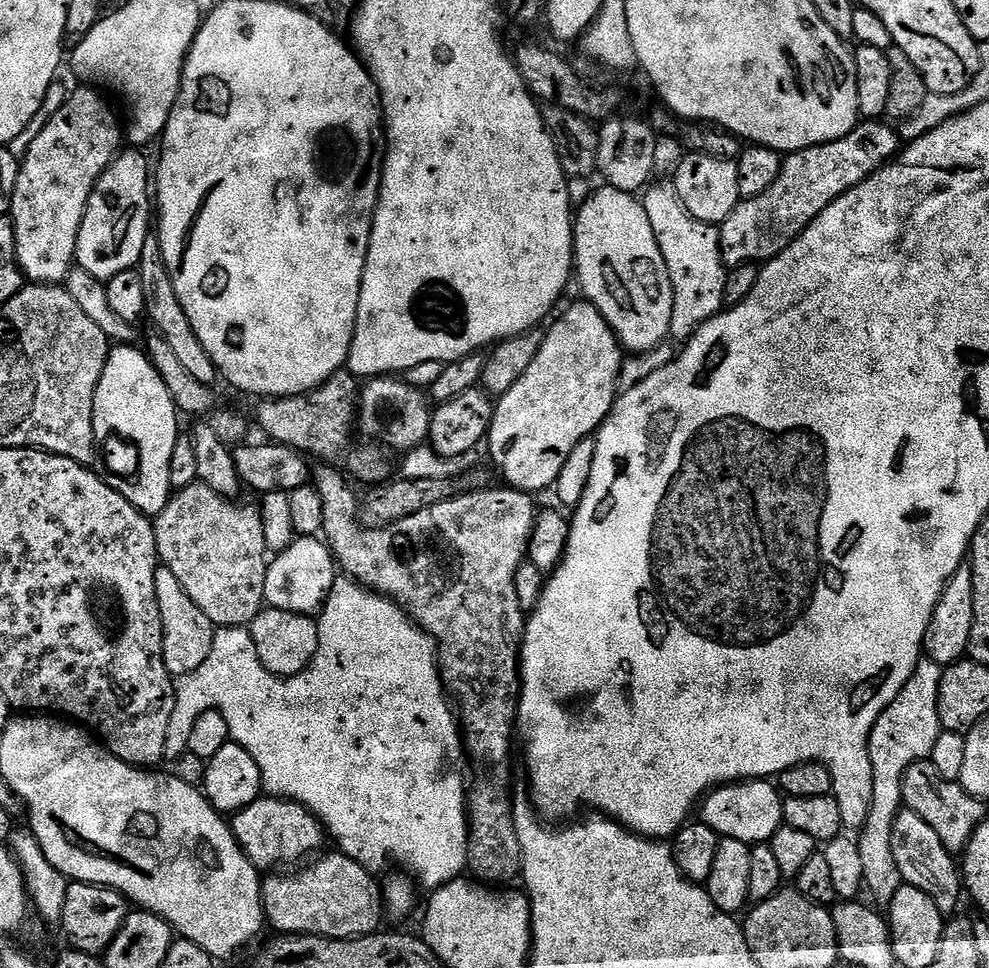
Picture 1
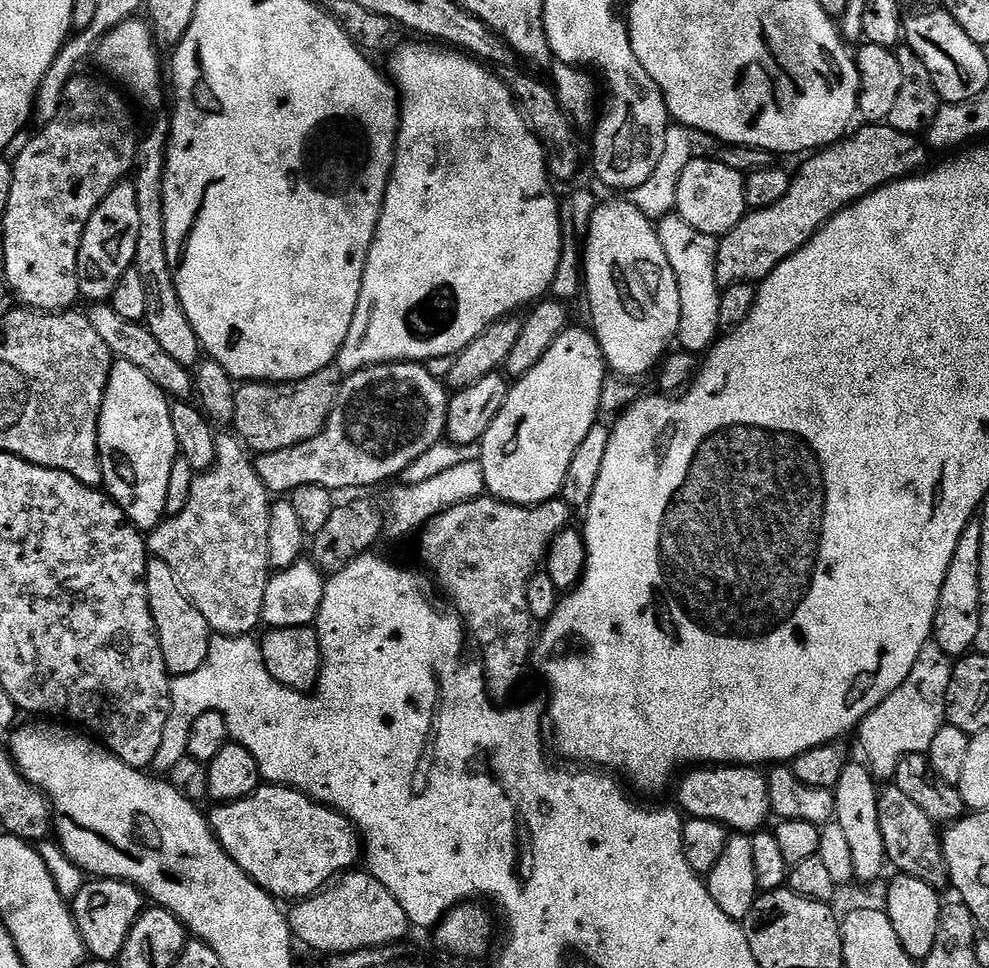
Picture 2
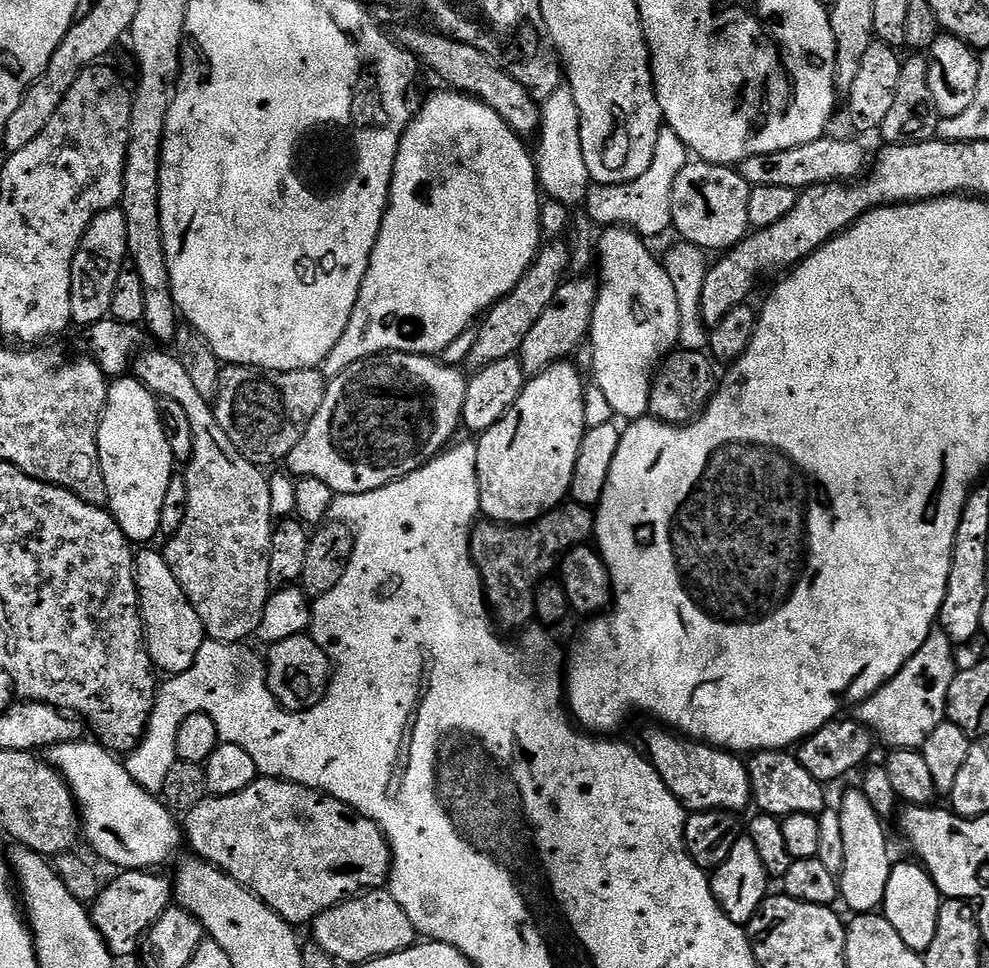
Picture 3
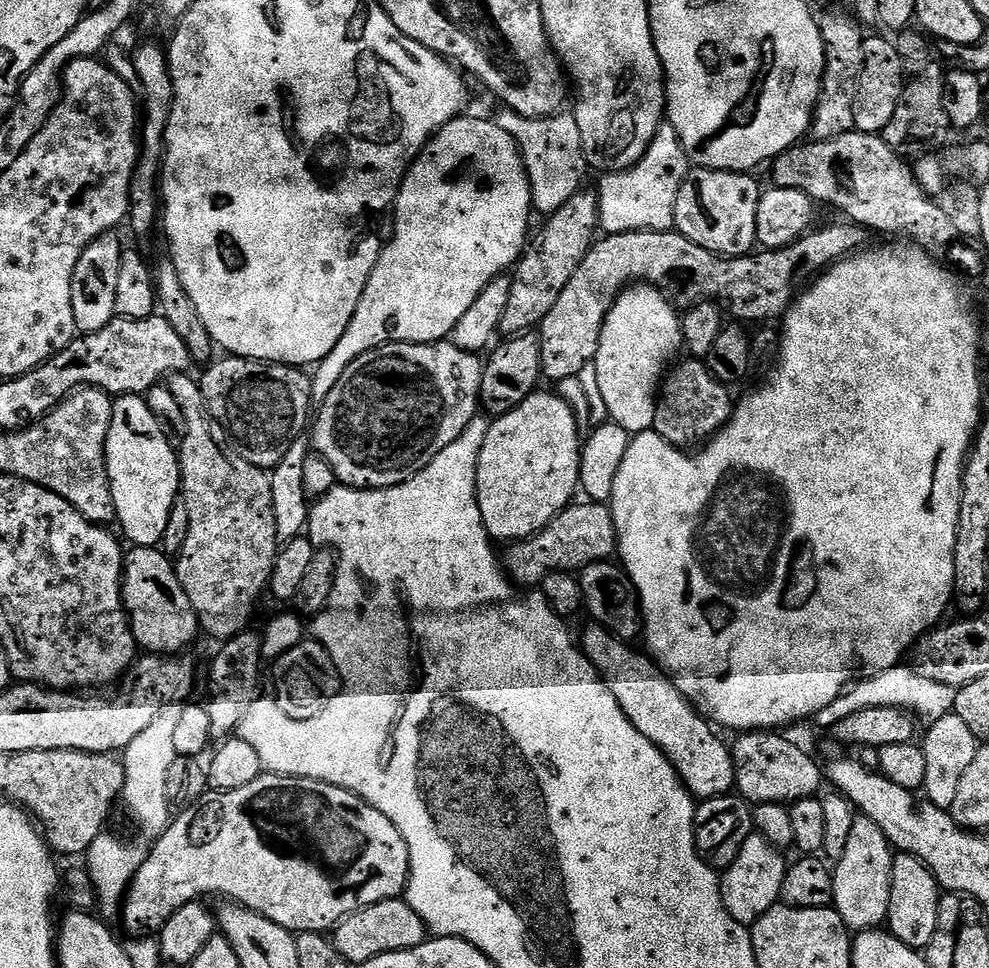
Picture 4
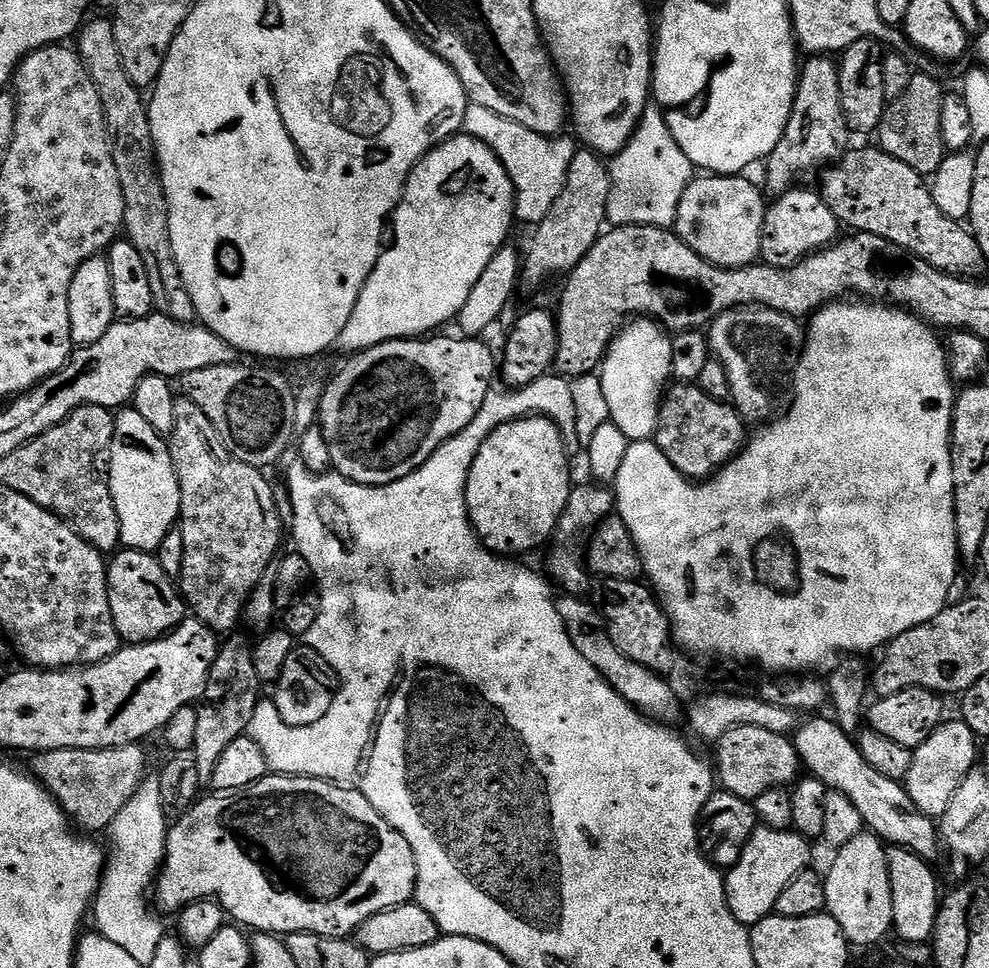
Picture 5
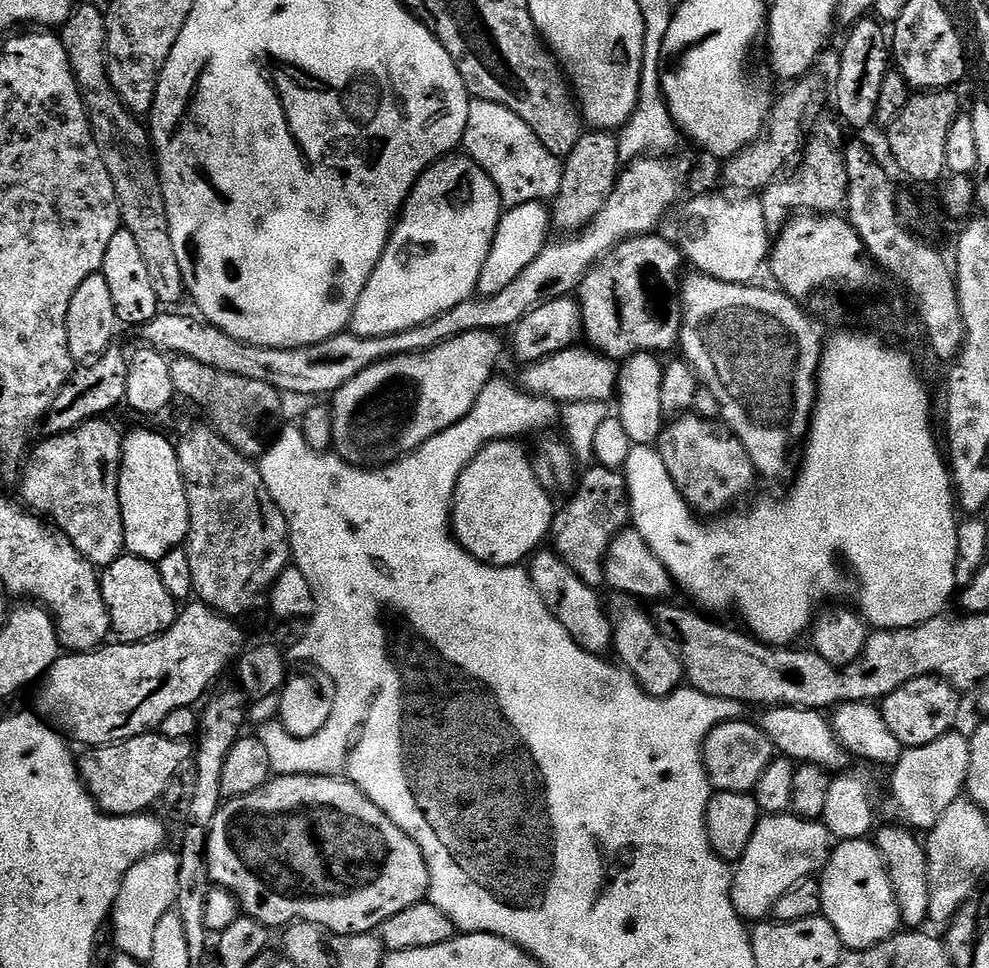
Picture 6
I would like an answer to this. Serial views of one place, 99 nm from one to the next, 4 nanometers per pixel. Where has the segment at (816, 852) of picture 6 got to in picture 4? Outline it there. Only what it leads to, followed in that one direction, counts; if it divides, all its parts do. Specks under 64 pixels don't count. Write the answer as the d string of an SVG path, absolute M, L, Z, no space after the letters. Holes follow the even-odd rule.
M753 834L750 838L746 838L746 842L742 842L738 858L734 858L729 868L723 869L720 881L724 908L737 922L751 926L758 918L762 918L762 914L766 914L766 910L781 903L780 891L789 865L784 856L785 853L781 849L770 846L761 836Z

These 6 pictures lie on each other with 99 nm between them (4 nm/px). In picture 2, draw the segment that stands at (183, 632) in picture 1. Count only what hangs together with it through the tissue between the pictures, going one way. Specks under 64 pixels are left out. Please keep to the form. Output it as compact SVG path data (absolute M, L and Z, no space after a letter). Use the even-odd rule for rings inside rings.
M149 559L146 570L146 594L169 677L194 674L194 670L198 670L198 666L206 662L206 654L210 650L210 642L214 635L206 618L202 618L202 614L194 610L190 598L182 594L182 586L178 586L178 581L174 579L174 573L170 571L170 566L166 566L166 562Z

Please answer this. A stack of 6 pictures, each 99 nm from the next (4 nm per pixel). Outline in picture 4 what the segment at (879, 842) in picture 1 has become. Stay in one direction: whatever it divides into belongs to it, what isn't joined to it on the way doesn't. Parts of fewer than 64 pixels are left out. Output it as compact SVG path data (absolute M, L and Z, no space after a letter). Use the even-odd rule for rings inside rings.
M897 666L882 674L874 674L864 680L856 680L841 696L834 698L834 702L830 702L830 706L818 710L814 724L828 730L842 718L850 718L850 714L858 714L862 710L874 710L875 708L903 708L904 711L912 713L913 717L919 718L921 721L924 719L924 722L953 715L957 689L942 686L938 682L934 682L934 678L926 678L921 672L916 671L915 667L904 667Z

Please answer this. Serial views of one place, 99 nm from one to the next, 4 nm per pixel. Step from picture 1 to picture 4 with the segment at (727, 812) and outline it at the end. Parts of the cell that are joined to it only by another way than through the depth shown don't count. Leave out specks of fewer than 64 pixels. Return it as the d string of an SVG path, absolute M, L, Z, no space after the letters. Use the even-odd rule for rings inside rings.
M588 622L584 633L578 636L578 647L614 694L622 714L634 722L634 730L650 738L650 742L666 754L693 798L697 801L709 800L727 796L735 789L731 747L716 737L717 729L677 692L672 681L647 655L639 656L632 646L595 622Z

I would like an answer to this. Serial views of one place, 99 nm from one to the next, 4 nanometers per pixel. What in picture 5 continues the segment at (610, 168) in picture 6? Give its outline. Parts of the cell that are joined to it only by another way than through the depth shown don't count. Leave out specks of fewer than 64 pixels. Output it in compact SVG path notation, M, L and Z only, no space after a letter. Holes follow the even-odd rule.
M577 150L558 202L550 206L550 214L535 225L528 256L522 260L523 283L540 284L552 275L563 277L590 254L594 242L605 231L610 198L610 174L605 157L591 150Z

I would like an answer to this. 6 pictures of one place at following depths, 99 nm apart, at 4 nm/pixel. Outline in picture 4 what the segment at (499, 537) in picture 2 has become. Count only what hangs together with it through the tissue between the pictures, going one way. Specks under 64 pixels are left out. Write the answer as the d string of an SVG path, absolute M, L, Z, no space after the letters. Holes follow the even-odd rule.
M595 502L583 503L569 504L541 532L507 545L508 553L503 553L502 567L513 585L539 586L552 572L572 574L587 564L608 562L617 555L616 527L611 507Z

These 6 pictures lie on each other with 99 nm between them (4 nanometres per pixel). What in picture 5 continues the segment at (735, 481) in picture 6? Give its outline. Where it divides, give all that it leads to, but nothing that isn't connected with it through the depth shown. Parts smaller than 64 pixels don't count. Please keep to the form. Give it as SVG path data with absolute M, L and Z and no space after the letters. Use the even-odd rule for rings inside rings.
M676 382L660 402L654 443L670 458L681 474L693 482L716 475L742 451L746 443L746 421L731 403L710 398L696 382Z

